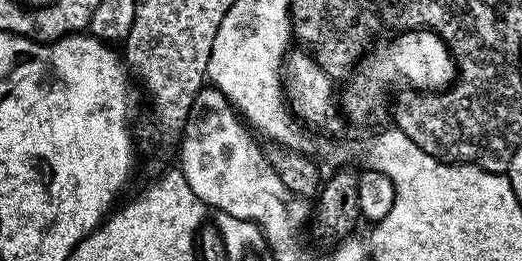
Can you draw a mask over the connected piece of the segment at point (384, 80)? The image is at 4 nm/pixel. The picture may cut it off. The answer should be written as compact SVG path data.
M427 30L406 31L397 33L390 39L392 40L387 44L379 43L371 47L357 65L349 81L350 89L347 90L346 96L344 92L340 100L341 107L349 119L350 116L354 120L368 119L385 102L386 91L393 84L400 84L399 86L405 86L407 89L445 90L454 83L454 58L437 33Z

